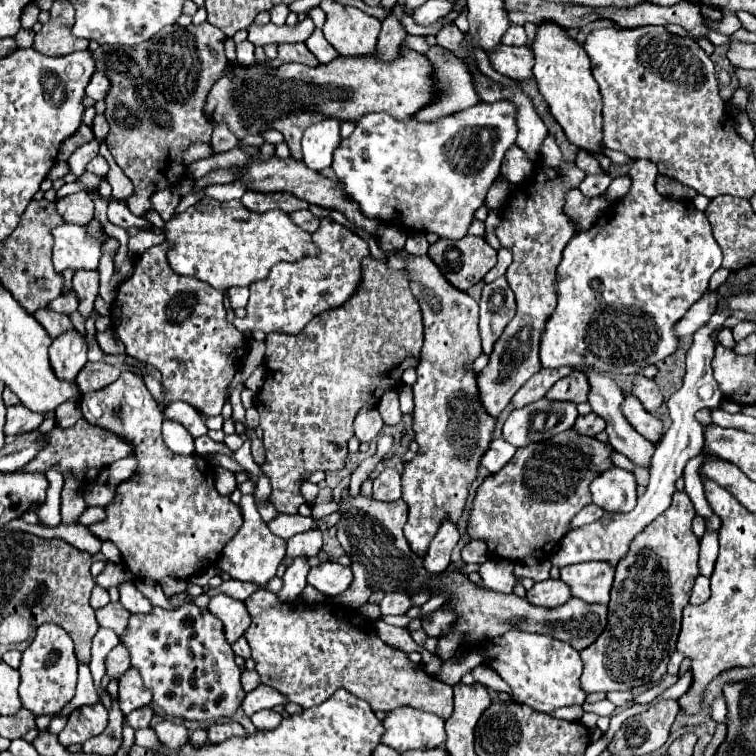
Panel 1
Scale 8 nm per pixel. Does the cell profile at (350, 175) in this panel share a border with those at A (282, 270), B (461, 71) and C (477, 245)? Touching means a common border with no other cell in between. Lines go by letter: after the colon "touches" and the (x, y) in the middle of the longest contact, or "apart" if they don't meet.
A: apart
B: touches (444, 116)
C: touches (453, 240)

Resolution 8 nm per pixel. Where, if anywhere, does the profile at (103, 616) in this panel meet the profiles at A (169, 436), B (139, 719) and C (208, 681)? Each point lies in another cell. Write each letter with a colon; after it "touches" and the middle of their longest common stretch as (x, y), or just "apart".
A: apart
B: apart
C: touches (127, 626)

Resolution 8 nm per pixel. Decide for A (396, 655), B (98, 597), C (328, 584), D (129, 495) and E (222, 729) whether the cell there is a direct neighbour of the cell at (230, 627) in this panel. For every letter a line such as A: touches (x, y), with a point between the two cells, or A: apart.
A: touches (249, 617)
B: apart
C: apart
D: apart
E: apart

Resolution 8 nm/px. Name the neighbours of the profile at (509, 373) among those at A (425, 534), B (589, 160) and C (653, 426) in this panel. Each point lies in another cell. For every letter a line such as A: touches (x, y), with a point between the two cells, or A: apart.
A: touches (481, 399)
B: touches (579, 168)
C: apart

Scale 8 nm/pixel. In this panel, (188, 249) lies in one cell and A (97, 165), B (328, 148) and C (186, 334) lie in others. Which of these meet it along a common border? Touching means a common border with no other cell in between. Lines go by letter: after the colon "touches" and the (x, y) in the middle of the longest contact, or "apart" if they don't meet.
A: apart
B: apart
C: touches (189, 275)

